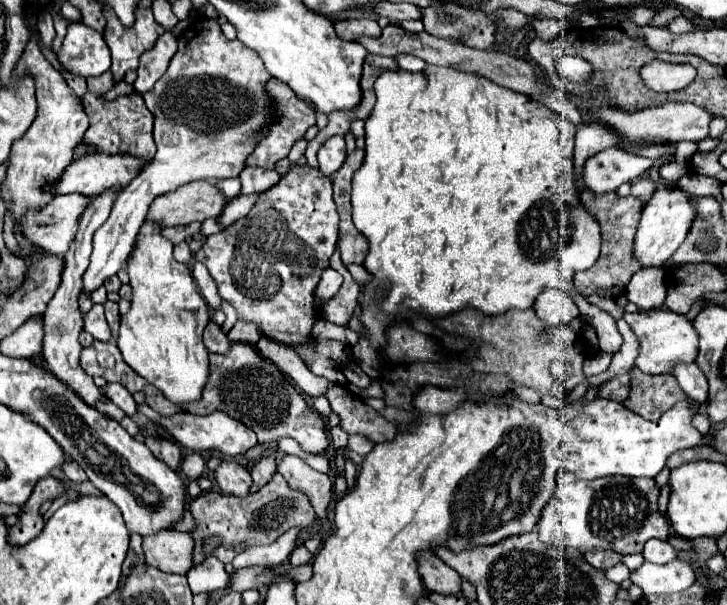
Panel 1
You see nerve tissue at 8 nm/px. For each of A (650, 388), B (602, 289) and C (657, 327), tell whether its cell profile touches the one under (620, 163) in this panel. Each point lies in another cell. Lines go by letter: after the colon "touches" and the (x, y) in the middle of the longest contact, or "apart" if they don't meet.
A: apart
B: touches (592, 190)
C: apart

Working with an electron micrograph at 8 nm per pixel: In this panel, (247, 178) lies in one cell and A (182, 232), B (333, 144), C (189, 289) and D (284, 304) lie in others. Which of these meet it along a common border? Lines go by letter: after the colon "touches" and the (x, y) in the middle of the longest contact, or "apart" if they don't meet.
A: apart
B: apart
C: apart
D: touches (271, 186)

